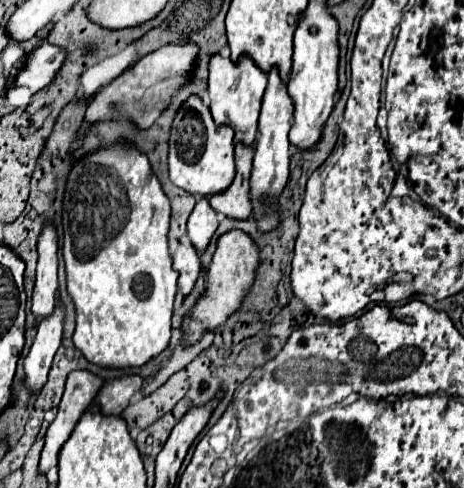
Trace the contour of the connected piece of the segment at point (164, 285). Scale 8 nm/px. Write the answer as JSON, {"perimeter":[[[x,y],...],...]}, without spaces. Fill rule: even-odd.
{"perimeter":[[[119,143],[75,161],[63,199],[63,257],[67,267],[67,291],[77,311],[73,343],[89,363],[115,369],[143,367],[167,349],[177,293],[177,273],[171,267],[167,249],[169,215],[169,199],[151,171],[147,155],[139,153],[135,147]],[[143,277],[149,277],[151,291],[149,295],[139,297],[135,293],[135,281]]]}

